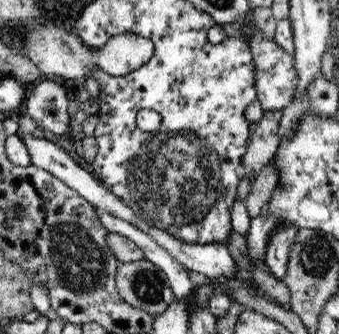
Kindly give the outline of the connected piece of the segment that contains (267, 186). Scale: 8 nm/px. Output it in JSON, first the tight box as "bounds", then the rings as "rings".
{"bounds":[245,160,277,218],"rings":[[[271,160],[255,175],[251,183],[251,190],[245,199],[245,206],[251,218],[257,218],[263,211],[276,184],[277,169]]]}

